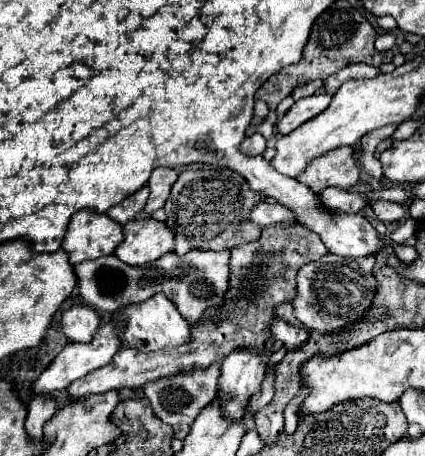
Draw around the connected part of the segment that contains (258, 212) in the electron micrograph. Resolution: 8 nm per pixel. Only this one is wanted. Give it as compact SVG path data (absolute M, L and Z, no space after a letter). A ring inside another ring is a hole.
M265 201L257 203L251 213L249 213L249 221L257 223L259 227L267 227L267 225L273 225L273 223L285 223L285 221L291 221L291 213L285 209L285 207L279 207L279 203L275 205L269 205Z

